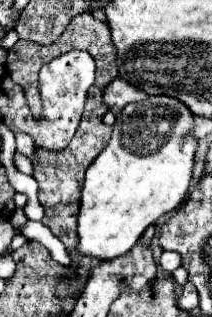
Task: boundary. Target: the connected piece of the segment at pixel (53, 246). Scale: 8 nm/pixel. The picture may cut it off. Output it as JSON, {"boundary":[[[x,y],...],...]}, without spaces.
{"boundary":[[[29,220],[29,222],[23,226],[21,232],[23,232],[25,238],[41,242],[41,244],[49,250],[49,254],[53,256],[53,260],[59,262],[61,266],[67,266],[67,268],[77,268],[77,266],[79,266],[79,262],[69,256],[69,252],[67,252],[67,248],[63,246],[63,242],[61,242],[43,222],[31,222],[31,220]]]}

